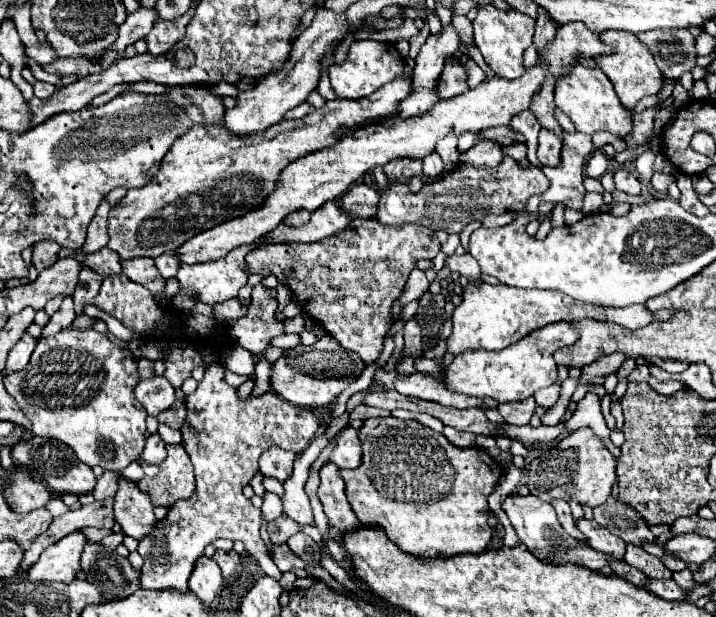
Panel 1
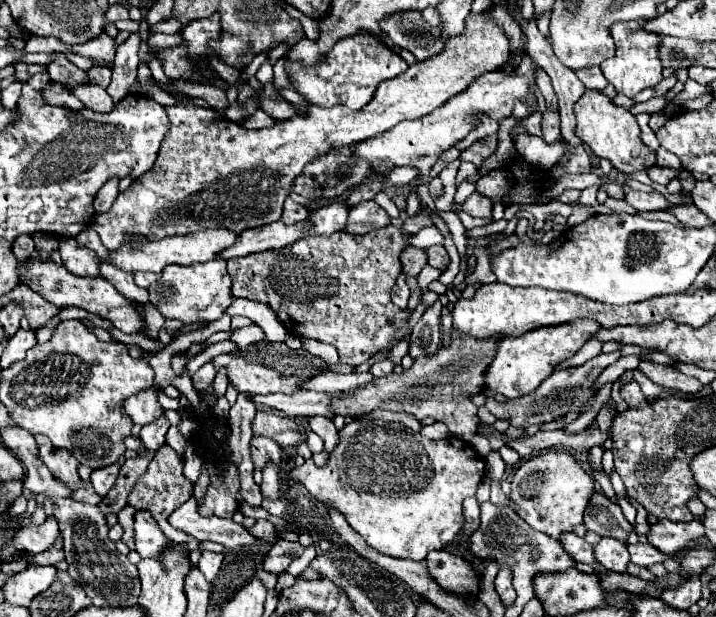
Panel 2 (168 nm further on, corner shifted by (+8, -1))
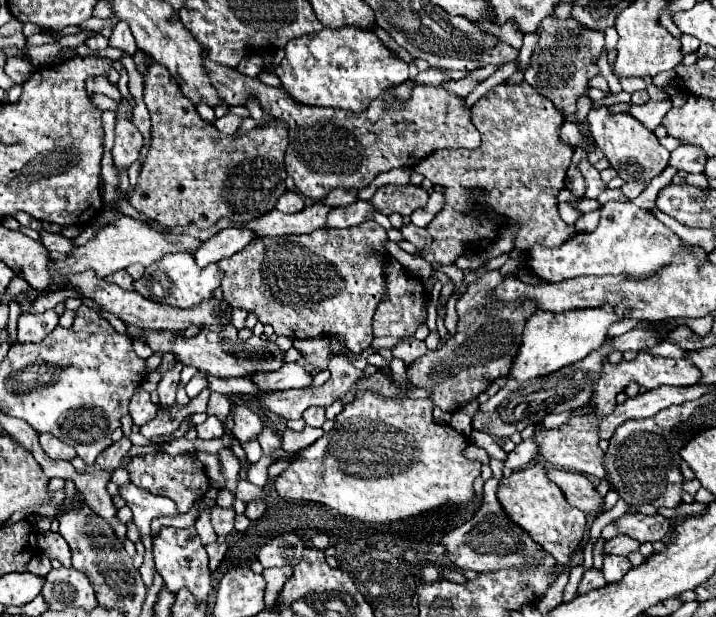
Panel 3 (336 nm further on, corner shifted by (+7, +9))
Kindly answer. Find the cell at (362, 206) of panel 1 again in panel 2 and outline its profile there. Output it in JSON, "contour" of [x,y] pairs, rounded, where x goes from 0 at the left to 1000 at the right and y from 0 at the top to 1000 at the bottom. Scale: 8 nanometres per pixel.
{"contour":[[[472,324],[455,334],[447,334],[441,340],[433,344],[433,363],[436,363],[436,376],[439,379],[464,379],[464,376],[475,376],[483,366],[486,357],[486,334]]]}

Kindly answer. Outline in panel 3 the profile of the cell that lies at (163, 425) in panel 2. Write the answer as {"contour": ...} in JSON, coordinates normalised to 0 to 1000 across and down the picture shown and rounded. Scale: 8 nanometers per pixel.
{"contour":[[[247,590],[242,600],[230,603],[222,626],[219,626],[219,639],[222,639],[222,658],[239,661],[244,658],[244,635],[247,635],[247,622],[250,622],[250,603],[253,603],[256,590]]]}

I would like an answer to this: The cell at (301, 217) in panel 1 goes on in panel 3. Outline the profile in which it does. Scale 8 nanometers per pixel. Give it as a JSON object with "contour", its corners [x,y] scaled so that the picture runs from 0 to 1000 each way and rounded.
{"contour":[[[398,311],[390,324],[387,324],[387,340],[392,344],[401,344],[401,347],[409,347],[409,344],[420,344],[426,337],[426,327],[418,314],[412,311]]]}

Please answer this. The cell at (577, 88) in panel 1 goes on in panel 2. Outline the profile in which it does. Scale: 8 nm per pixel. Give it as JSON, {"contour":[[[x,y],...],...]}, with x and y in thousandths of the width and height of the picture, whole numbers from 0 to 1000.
{"contour":[[[818,146],[818,152],[802,169],[802,185],[804,185],[804,220],[824,237],[824,243],[835,256],[846,256],[855,263],[855,269],[863,279],[872,282],[885,282],[885,279],[899,279],[911,269],[916,269],[916,246],[908,243],[897,224],[894,224],[894,204],[888,191],[866,172],[858,172],[852,159],[846,159],[835,146]]]}

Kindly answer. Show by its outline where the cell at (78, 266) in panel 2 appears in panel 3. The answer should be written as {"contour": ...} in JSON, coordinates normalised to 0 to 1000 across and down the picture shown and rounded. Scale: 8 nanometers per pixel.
{"contour":[[[57,376],[57,392],[63,395],[63,402],[68,405],[68,412],[71,412],[74,421],[94,421],[94,415],[105,405],[102,386],[94,386],[88,379]]]}

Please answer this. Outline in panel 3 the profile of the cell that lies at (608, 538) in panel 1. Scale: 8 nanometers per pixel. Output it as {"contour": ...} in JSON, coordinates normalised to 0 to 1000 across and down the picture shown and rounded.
{"contour":[[[851,898],[851,901],[845,901],[845,908],[842,908],[842,930],[845,930],[845,940],[848,940],[851,947],[853,947],[853,943],[865,943],[878,924],[881,924],[878,904]]]}

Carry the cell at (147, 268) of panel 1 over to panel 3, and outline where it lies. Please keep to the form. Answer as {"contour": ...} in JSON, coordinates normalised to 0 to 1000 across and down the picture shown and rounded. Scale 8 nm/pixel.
{"contour":[[[163,438],[155,447],[149,447],[149,454],[158,457],[158,460],[163,460],[163,464],[169,464],[172,470],[186,470],[186,451],[180,447],[177,438]]]}

